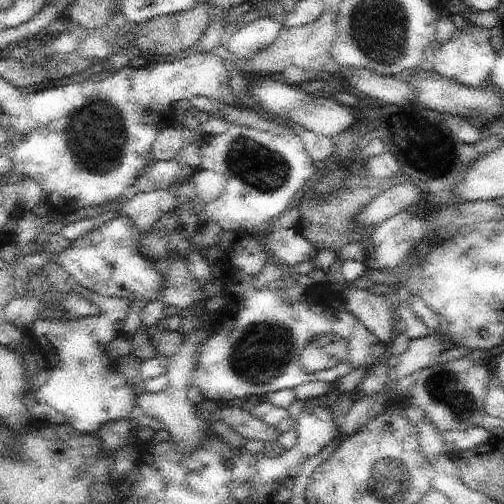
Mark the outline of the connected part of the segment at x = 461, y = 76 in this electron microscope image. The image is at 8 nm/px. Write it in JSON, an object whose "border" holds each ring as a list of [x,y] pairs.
{"border":[[[466,20],[470,26],[464,30],[456,30],[452,40],[442,44],[438,50],[433,50],[432,63],[434,70],[443,77],[455,80],[456,82],[469,86],[470,88],[480,88],[489,81],[498,52],[490,43],[490,33],[482,27],[473,25]]]}

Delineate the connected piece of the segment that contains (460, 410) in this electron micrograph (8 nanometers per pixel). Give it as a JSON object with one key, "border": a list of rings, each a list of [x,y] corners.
{"border":[[[468,356],[445,364],[436,363],[414,376],[415,383],[409,395],[412,403],[422,411],[426,420],[433,424],[440,434],[444,430],[450,432],[480,427],[482,418],[487,415],[485,398],[491,373],[486,364],[470,360]]]}

